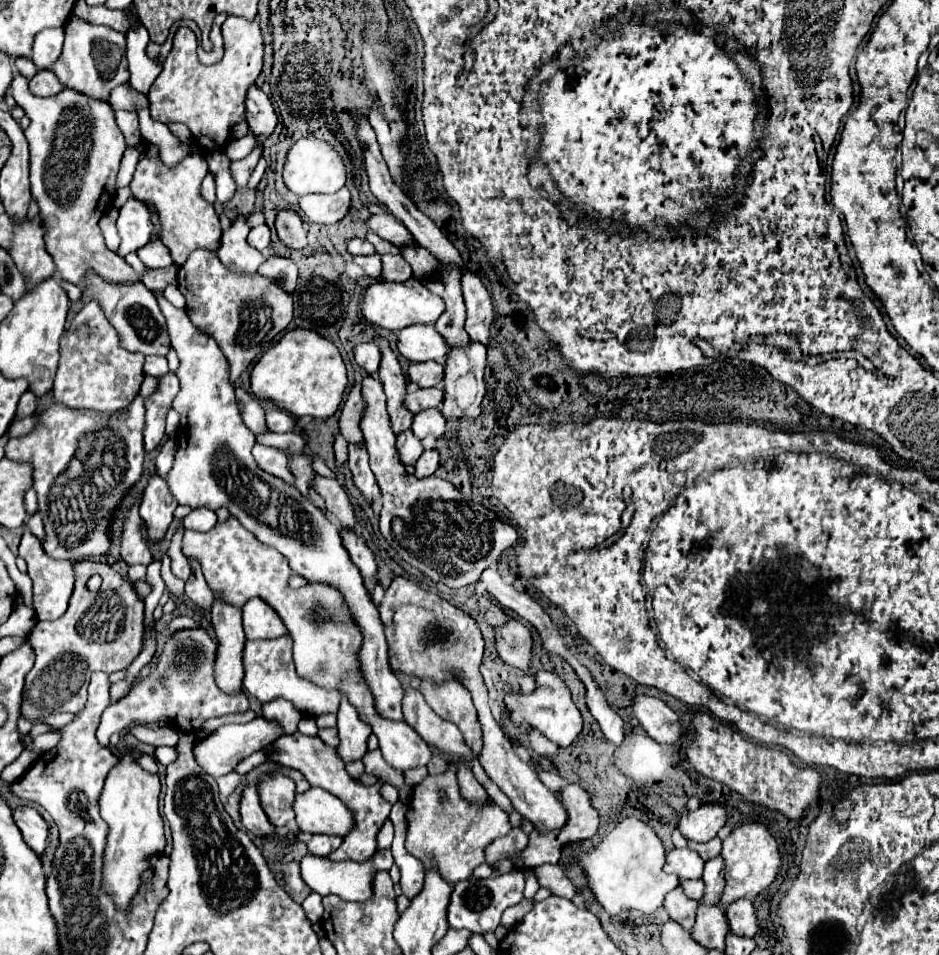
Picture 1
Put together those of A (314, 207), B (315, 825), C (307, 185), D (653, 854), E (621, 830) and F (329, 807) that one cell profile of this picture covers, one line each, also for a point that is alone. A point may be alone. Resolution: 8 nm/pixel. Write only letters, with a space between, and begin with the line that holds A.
A
B F
C
D E

